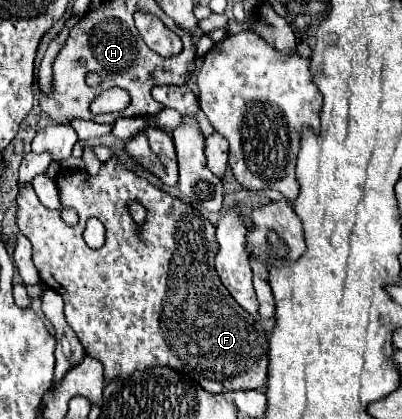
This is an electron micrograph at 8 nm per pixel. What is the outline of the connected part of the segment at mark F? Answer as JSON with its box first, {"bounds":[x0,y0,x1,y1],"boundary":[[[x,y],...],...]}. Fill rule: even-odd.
{"bounds":[16,157,266,393],"boundary":[[[116,157],[102,163],[98,175],[90,175],[84,169],[60,169],[54,183],[60,203],[64,207],[74,207],[80,221],[74,227],[68,227],[58,211],[44,207],[32,185],[24,183],[18,185],[16,223],[32,243],[32,259],[40,279],[64,297],[68,325],[78,335],[86,353],[102,361],[108,379],[126,377],[138,369],[154,365],[168,365],[190,375],[210,393],[262,389],[266,385],[266,331],[262,329],[260,319],[248,315],[220,283],[214,269],[214,257],[218,251],[218,241],[214,237],[216,227],[208,219],[204,219],[194,207],[126,169]],[[132,201],[142,203],[146,209],[146,219],[140,231],[136,231],[130,215]],[[88,217],[98,217],[106,227],[106,243],[100,249],[90,249],[82,239]]]}

